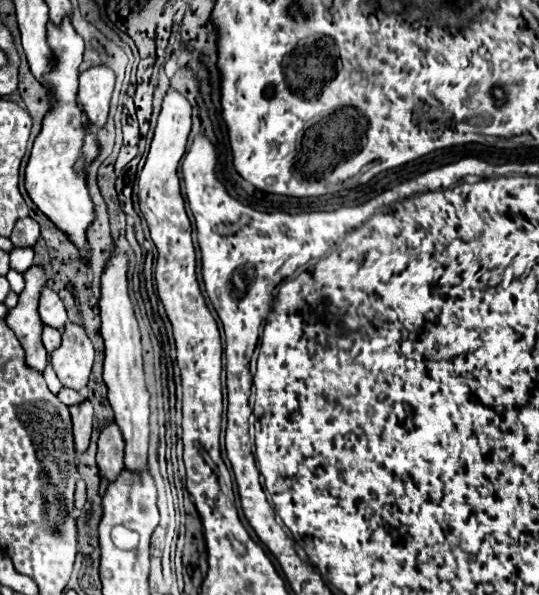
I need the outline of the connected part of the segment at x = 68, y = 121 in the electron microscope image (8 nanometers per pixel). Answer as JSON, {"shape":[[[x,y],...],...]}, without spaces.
{"shape":[[[64,19],[62,25],[48,25],[48,43],[54,51],[56,65],[48,73],[48,83],[52,83],[54,91],[48,93],[52,101],[52,109],[44,117],[42,131],[34,141],[32,155],[26,167],[26,191],[36,207],[74,243],[80,251],[82,259],[90,263],[90,245],[86,239],[86,231],[94,221],[94,203],[90,199],[84,175],[76,173],[74,165],[80,157],[80,147],[84,143],[84,125],[82,111],[76,103],[78,93],[78,67],[84,55],[84,41],[76,35],[70,19]]]}

